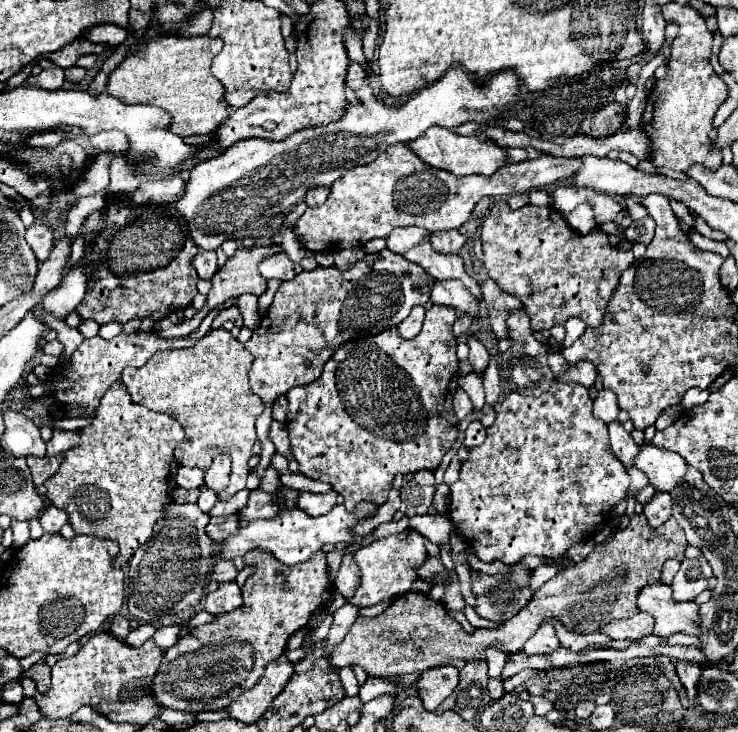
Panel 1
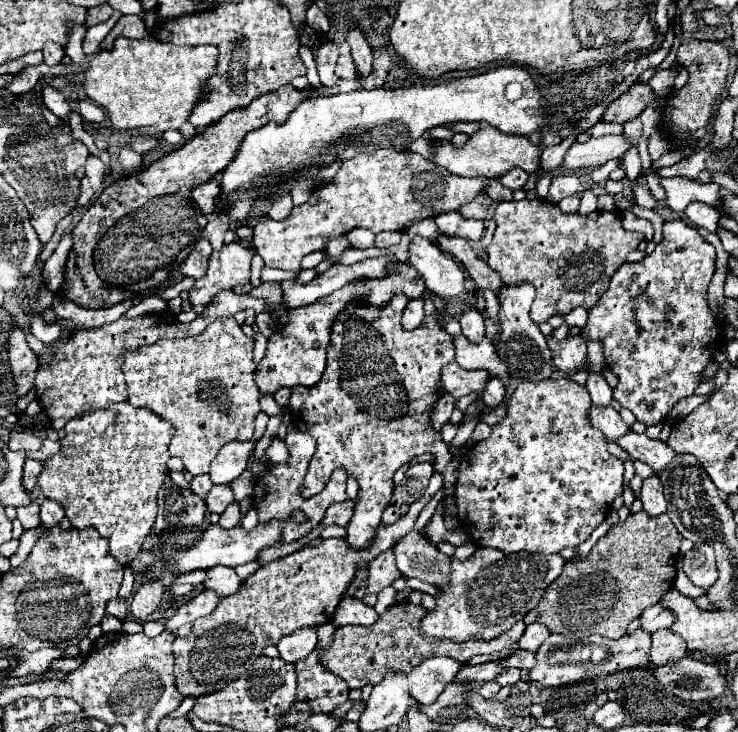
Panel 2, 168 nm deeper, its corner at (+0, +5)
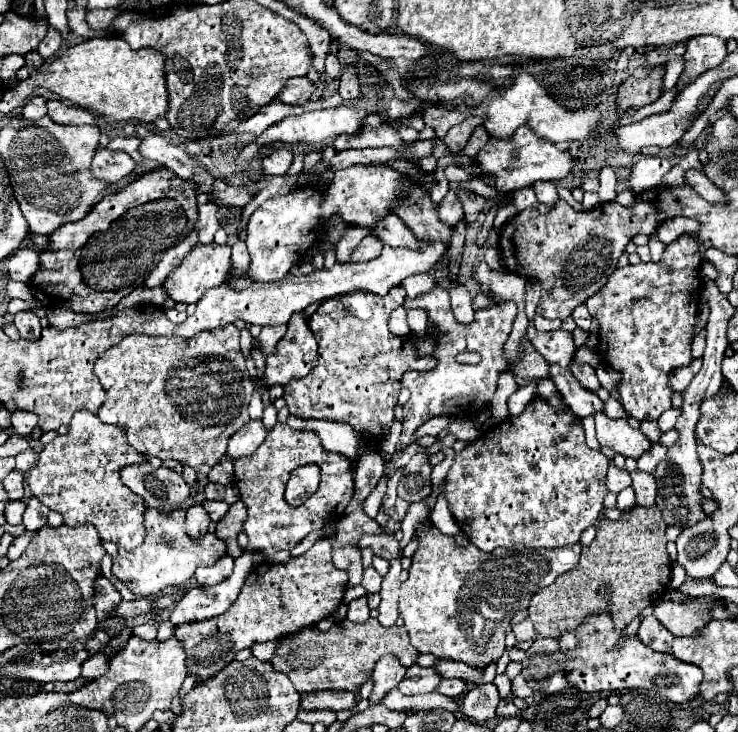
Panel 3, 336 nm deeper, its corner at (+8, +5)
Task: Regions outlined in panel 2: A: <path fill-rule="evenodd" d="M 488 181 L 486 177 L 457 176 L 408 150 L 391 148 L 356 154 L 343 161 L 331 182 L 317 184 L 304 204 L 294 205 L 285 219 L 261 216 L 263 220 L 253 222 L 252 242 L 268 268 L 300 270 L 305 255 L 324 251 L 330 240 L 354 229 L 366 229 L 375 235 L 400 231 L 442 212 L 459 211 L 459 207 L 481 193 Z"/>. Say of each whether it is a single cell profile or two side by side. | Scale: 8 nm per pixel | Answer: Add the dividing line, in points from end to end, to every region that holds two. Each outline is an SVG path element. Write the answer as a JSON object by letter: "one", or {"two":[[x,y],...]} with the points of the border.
{"A":"one"}

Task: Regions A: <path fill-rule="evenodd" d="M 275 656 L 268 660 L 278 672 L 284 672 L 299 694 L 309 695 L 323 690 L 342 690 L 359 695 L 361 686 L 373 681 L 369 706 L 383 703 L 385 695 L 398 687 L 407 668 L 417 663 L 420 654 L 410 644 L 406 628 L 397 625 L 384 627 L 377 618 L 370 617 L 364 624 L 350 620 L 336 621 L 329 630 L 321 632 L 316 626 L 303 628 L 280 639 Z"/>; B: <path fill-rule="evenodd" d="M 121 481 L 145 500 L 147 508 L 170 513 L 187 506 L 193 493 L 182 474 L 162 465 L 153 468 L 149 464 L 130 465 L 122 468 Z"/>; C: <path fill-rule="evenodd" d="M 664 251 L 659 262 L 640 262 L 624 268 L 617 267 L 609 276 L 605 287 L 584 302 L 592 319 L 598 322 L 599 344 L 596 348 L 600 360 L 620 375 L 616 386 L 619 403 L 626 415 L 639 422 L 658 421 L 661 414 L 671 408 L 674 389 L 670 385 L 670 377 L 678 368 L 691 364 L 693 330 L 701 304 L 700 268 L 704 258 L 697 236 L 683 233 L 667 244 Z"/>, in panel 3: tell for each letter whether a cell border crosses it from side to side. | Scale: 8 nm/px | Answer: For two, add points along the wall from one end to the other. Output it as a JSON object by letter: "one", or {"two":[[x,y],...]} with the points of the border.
{"A":{"two":[[406,668],[392,654],[386,654],[376,662],[372,669],[372,679]]},"B":"one","C":"one"}

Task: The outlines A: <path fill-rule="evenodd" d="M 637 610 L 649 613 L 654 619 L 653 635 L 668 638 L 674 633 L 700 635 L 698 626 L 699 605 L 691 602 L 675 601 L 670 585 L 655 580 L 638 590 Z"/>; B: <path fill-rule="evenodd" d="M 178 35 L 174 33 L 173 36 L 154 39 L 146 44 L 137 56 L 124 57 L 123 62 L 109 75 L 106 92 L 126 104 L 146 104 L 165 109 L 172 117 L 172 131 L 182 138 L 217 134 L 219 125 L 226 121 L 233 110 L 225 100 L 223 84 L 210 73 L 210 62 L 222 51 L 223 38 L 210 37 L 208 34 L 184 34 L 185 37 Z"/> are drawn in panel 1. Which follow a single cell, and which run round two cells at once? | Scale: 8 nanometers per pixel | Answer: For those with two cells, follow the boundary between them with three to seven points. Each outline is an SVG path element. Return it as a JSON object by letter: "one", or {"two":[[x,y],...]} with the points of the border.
{"A":"one","B":"one"}

